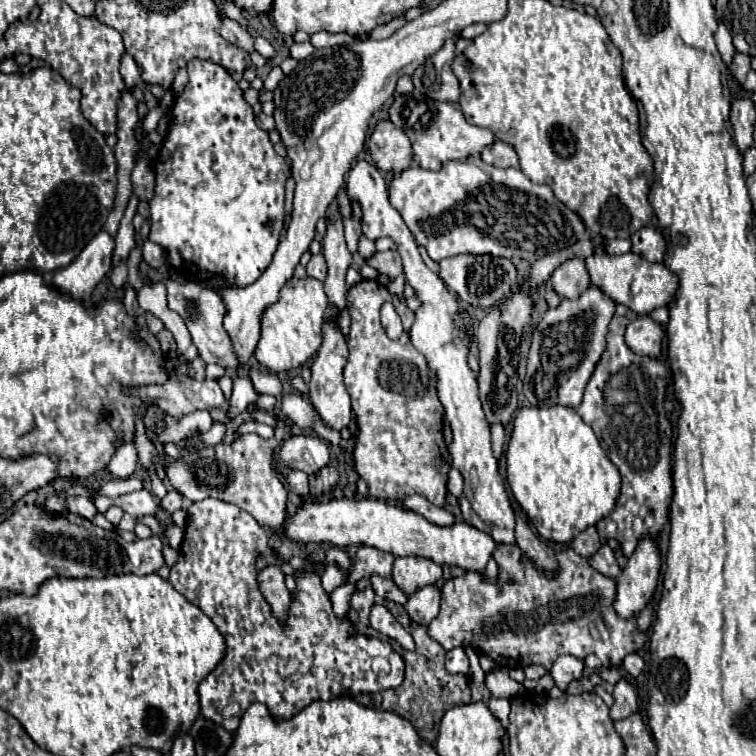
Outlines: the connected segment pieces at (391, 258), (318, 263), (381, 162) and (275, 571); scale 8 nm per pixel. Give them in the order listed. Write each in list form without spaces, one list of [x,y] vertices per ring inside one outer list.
[[[396,251],[374,253],[366,263],[370,267],[374,267],[380,275],[386,275],[390,281],[394,281],[398,275],[402,275],[402,261],[398,259]]]
[[[322,253],[312,255],[312,259],[306,265],[306,275],[308,277],[314,277],[318,281],[324,281],[324,277],[326,277],[326,261],[324,261],[324,255]]]
[[[380,119],[370,135],[368,143],[372,161],[380,171],[404,171],[412,165],[410,159],[410,141],[406,139],[406,133],[398,127],[394,127],[388,119]]]
[[[268,565],[258,573],[260,591],[264,593],[266,601],[270,603],[274,615],[278,619],[286,619],[288,605],[290,605],[290,591],[284,585],[284,573],[278,565]]]

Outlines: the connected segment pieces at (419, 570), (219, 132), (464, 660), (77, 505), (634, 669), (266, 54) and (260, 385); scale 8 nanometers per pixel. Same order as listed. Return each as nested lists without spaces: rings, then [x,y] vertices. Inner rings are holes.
[[[396,557],[392,567],[392,579],[406,595],[410,595],[418,587],[438,583],[442,579],[442,567],[424,557]]]
[[[192,59],[186,69],[190,81],[170,107],[170,129],[154,163],[156,185],[154,197],[150,199],[152,225],[148,239],[158,243],[166,251],[168,263],[192,281],[224,277],[238,287],[246,287],[270,265],[280,243],[286,217],[284,183],[290,177],[290,167],[284,157],[276,155],[268,133],[256,125],[252,107],[224,67]]]
[[[462,647],[450,649],[446,653],[446,671],[450,675],[468,675],[468,655]]]
[[[70,497],[66,503],[66,511],[74,511],[86,519],[94,519],[94,515],[98,513],[94,501],[90,497]]]
[[[630,653],[630,655],[624,659],[624,669],[626,669],[632,677],[636,677],[636,675],[644,669],[644,659],[642,659],[638,653]]]
[[[262,37],[255,38],[254,48],[266,59],[270,59],[276,54],[276,51],[270,42]]]
[[[250,369],[248,375],[250,375],[254,387],[260,393],[268,393],[268,395],[274,395],[274,397],[282,397],[283,385],[274,373],[264,373],[264,371],[258,371],[258,369]]]

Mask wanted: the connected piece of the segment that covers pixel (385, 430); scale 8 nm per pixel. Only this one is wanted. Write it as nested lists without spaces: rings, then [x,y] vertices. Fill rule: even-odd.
[[[362,279],[348,291],[348,303],[350,303],[350,357],[344,367],[344,385],[350,393],[352,407],[356,411],[358,421],[358,435],[356,435],[356,447],[354,447],[354,463],[358,475],[368,483],[370,495],[382,501],[404,501],[410,495],[422,495],[430,503],[444,507],[446,505],[446,479],[450,471],[450,453],[442,437],[442,405],[438,403],[438,395],[434,391],[434,375],[430,375],[430,369],[426,367],[426,359],[414,351],[414,345],[410,343],[408,333],[404,333],[400,339],[392,341],[384,333],[380,325],[380,307],[384,303],[392,303],[402,319],[404,329],[410,329],[410,323],[414,323],[414,313],[404,305],[402,299],[392,297],[386,287],[378,281]]]

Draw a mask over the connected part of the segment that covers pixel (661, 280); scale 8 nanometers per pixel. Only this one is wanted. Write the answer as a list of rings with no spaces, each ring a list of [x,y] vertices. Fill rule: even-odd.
[[[634,253],[590,255],[586,259],[586,269],[590,273],[594,287],[608,295],[614,303],[626,305],[636,315],[648,315],[656,307],[668,305],[678,287],[678,277],[664,263],[648,263],[646,259]]]

